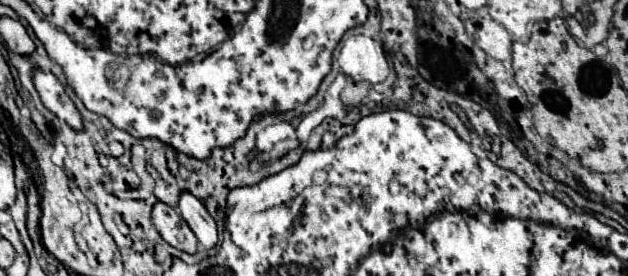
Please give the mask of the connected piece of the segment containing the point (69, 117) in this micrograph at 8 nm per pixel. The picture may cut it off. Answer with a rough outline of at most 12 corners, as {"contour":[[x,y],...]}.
{"contour":[[33,69],[33,85],[43,105],[73,129],[81,113],[53,73]]}

